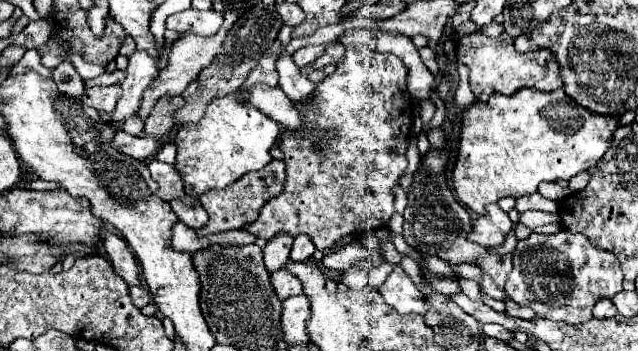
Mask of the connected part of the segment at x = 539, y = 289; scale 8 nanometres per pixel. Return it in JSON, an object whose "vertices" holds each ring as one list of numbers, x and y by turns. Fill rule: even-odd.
{"vertices":[[560,231,556,235,538,235,532,233,528,239,518,241,518,247,514,251,514,269,506,281,506,295,516,301,518,305,530,307,538,317,544,319,554,319,570,325,586,323,592,319,592,309,594,305,604,299,604,297,614,297,618,291,622,291,622,269,612,251,598,249,594,247,586,235,582,233,568,233]]}

